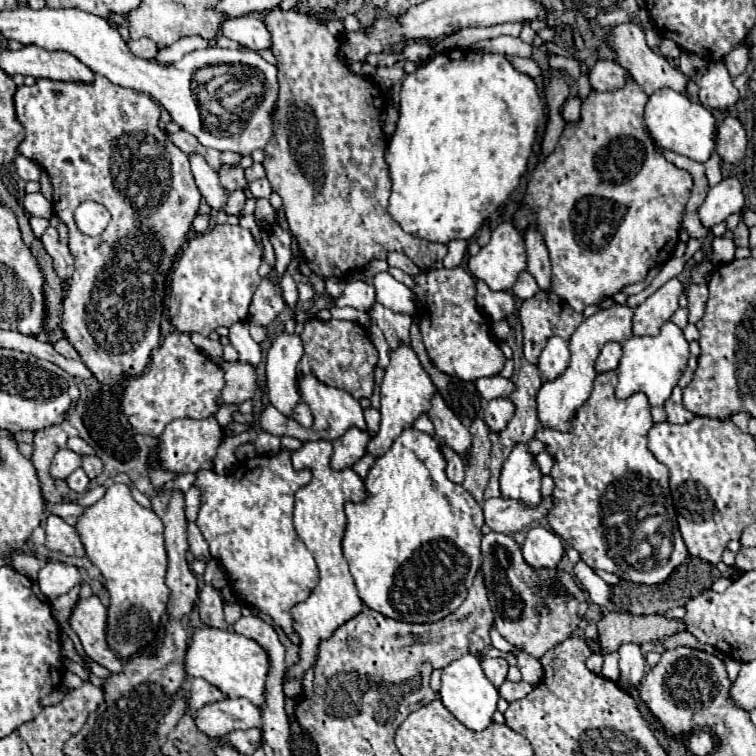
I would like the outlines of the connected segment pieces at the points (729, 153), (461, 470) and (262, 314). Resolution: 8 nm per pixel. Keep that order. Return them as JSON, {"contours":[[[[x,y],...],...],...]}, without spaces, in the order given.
{"contours":[[[[727,117],[717,127],[717,149],[715,149],[725,163],[739,163],[747,151],[747,135],[739,119]]],[[[455,451],[447,453],[447,477],[453,483],[463,483],[463,477],[465,477],[465,461]]],[[[265,277],[261,279],[249,305],[249,323],[267,327],[285,307],[287,307],[285,301],[277,295],[275,287],[269,283],[269,277]]]]}

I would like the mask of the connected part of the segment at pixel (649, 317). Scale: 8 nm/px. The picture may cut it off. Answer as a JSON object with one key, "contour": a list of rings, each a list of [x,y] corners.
{"contour":[[[669,279],[651,297],[647,297],[647,301],[635,309],[633,335],[657,335],[661,325],[669,321],[677,311],[681,293],[683,285],[679,283],[679,279]]]}

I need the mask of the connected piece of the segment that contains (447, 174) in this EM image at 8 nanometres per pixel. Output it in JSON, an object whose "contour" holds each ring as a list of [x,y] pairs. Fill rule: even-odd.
{"contour":[[[451,49],[433,55],[429,61],[425,61],[417,71],[407,75],[403,79],[401,87],[401,101],[399,101],[399,121],[397,129],[389,141],[389,147],[385,151],[385,161],[389,165],[389,177],[391,177],[391,197],[389,197],[389,213],[391,217],[401,225],[403,231],[407,231],[413,237],[423,237],[425,241],[435,243],[449,243],[453,239],[465,239],[469,241],[475,237],[475,231],[483,225],[483,219],[487,219],[497,207],[501,207],[511,191],[519,185],[521,175],[527,171],[527,161],[537,137],[539,121],[543,119],[543,105],[537,93],[537,85],[529,75],[523,75],[513,69],[513,65],[505,59],[505,55],[493,55],[493,53],[475,53],[471,49]]]}

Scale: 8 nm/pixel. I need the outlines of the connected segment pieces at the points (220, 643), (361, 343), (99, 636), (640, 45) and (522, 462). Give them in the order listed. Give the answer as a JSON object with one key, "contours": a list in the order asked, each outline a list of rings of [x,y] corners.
{"contours":[[[[207,625],[195,627],[185,653],[185,671],[189,677],[201,677],[209,681],[229,699],[245,697],[257,707],[265,703],[265,675],[269,671],[267,653],[253,639],[247,639],[235,631],[215,629]]],[[[309,319],[301,333],[301,341],[303,341],[305,353],[297,367],[297,382],[303,375],[313,373],[321,383],[339,387],[339,389],[351,393],[355,399],[371,397],[373,369],[379,361],[379,353],[377,353],[375,345],[369,341],[365,327],[361,327],[353,321]]],[[[95,595],[77,603],[69,623],[71,629],[79,635],[83,651],[89,659],[107,667],[111,673],[121,671],[123,661],[107,643],[107,607]]],[[[633,23],[617,25],[617,27],[613,27],[613,31],[611,31],[609,43],[611,43],[611,47],[613,47],[615,53],[617,53],[617,63],[633,75],[633,79],[637,81],[637,85],[639,85],[647,95],[651,95],[651,93],[655,93],[655,91],[659,91],[659,89],[663,89],[663,87],[675,89],[677,93],[685,93],[685,91],[687,91],[689,77],[683,75],[679,69],[675,69],[663,55],[657,55],[657,53],[653,53],[653,51],[647,47],[647,43],[645,43],[645,33],[643,33],[641,27],[633,25]]],[[[517,445],[511,455],[503,461],[501,471],[501,497],[523,501],[527,507],[535,509],[541,501],[541,473],[535,465],[533,455],[529,455],[525,445]]]]}

